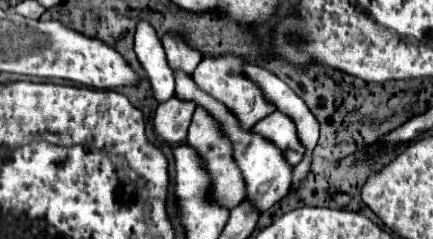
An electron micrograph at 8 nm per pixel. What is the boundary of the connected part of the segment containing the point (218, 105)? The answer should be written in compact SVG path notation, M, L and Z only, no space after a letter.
M174 74L174 78L176 78L176 96L178 98L192 100L192 102L196 102L196 106L206 108L224 126L228 138L234 144L234 160L236 160L238 168L242 170L244 180L248 184L246 200L252 200L260 212L268 210L272 204L282 200L290 190L290 170L294 170L294 166L290 166L290 162L286 164L286 160L282 158L282 150L278 150L276 146L270 146L270 142L266 142L266 138L258 138L258 134L254 134L252 130L242 128L238 118L234 114L230 114L230 110L226 110L226 106L222 106L222 102L218 102L216 98L210 98L210 94L200 90L190 74Z

